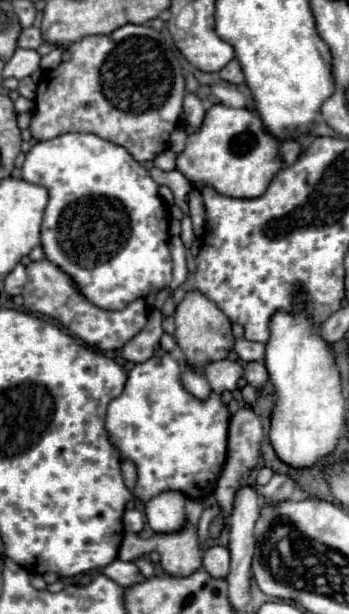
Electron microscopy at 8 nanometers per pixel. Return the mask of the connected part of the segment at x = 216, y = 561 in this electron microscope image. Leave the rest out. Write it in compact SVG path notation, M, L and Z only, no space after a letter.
M208 547L204 551L204 569L212 575L212 577L226 577L230 571L230 551L228 547Z

